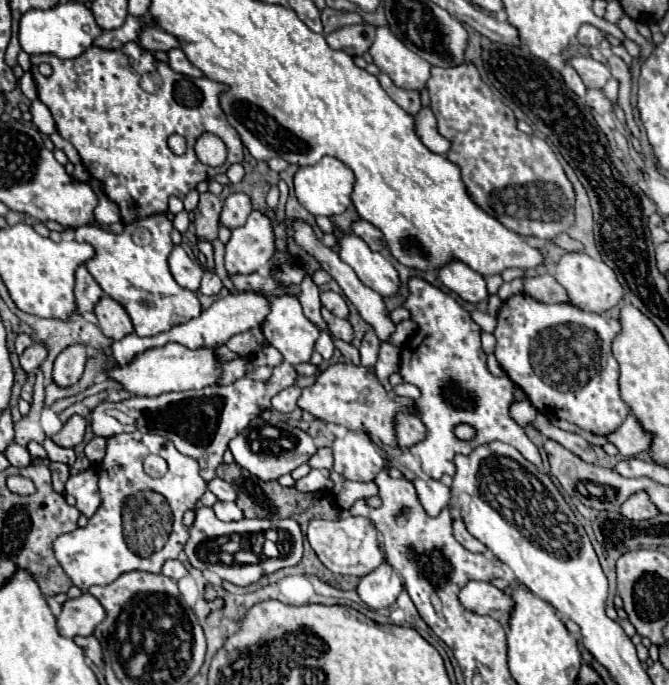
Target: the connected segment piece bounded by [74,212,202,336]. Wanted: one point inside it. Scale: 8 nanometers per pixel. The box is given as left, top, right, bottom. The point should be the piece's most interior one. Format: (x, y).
(132, 267)

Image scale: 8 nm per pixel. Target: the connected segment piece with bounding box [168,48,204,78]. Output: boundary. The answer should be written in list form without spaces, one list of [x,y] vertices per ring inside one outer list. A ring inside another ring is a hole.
[[[180,48],[170,50],[168,56],[170,56],[170,68],[172,68],[172,70],[176,70],[176,72],[180,72],[180,74],[186,74],[186,76],[190,76],[190,78],[200,78],[200,76],[204,76],[204,72],[202,72],[200,68],[196,68]]]

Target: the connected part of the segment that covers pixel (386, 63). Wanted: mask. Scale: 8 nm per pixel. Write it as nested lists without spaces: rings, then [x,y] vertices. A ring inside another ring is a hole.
[[[388,26],[376,28],[376,38],[370,46],[370,54],[374,64],[386,72],[400,88],[422,90],[430,76],[428,62],[424,62],[424,58],[420,58],[416,52],[408,50],[392,34],[392,30],[388,30]]]

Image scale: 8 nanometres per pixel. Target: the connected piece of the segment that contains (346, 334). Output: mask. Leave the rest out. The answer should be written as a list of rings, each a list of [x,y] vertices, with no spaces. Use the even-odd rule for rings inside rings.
[[[322,308],[322,316],[324,316],[324,320],[328,322],[330,332],[332,332],[334,336],[342,338],[344,342],[352,342],[352,340],[354,340],[354,328],[352,328],[352,324],[350,324],[346,318],[338,318],[338,316],[334,316],[332,312],[328,312],[326,308]]]

